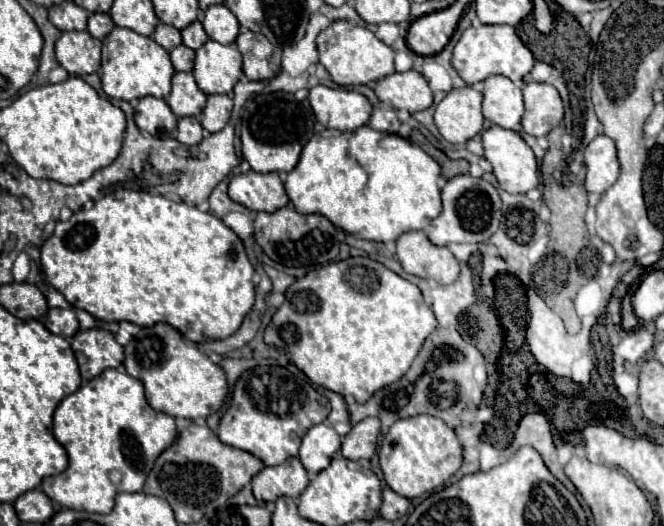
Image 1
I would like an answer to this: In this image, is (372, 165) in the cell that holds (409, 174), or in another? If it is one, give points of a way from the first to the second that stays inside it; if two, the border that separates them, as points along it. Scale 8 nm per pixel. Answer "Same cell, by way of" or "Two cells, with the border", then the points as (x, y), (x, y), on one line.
Same cell, by way of (391, 163)

